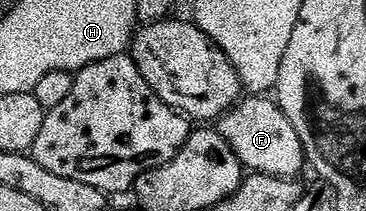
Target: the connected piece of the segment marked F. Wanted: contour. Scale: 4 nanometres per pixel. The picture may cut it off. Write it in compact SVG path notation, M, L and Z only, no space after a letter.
M248 95L237 101L233 109L219 118L218 132L226 139L226 143L230 143L234 155L238 155L245 170L252 173L296 179L306 169L302 139L298 139L294 123L290 123L275 100L267 96Z

